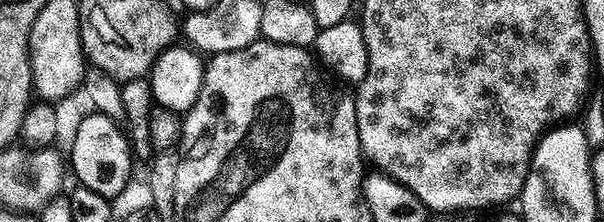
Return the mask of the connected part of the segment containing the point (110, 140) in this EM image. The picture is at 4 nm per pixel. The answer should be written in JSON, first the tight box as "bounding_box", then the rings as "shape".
{"bounding_box":[69,113,133,201],"shape":[[[87,113],[75,127],[75,136],[71,139],[71,155],[69,151],[69,167],[75,170],[78,186],[93,189],[93,193],[101,193],[101,197],[112,201],[127,187],[131,179],[131,163],[133,156],[131,145],[127,141],[124,128],[109,116],[100,113]]]}

